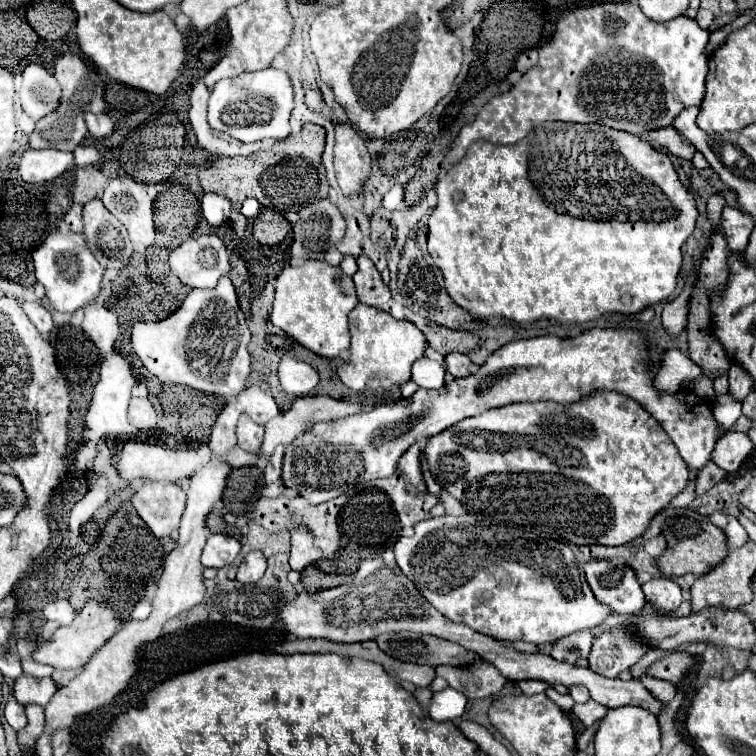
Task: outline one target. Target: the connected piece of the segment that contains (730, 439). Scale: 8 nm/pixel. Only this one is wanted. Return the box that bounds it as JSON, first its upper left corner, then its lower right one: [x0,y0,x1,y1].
[711,432,753,472]

